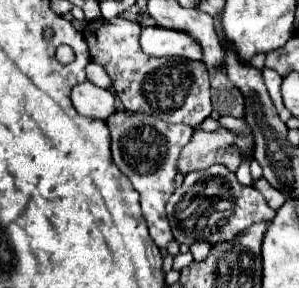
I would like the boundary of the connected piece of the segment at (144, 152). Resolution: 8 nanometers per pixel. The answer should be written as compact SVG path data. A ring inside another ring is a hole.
M115 112L105 120L111 132L111 154L117 168L131 180L133 188L141 196L141 210L143 218L149 226L153 242L163 250L167 248L167 242L173 240L169 220L165 216L165 204L175 192L175 174L177 174L177 156L193 136L193 128L185 124L165 124L163 120L157 120L155 116L145 114L133 114L133 112Z

